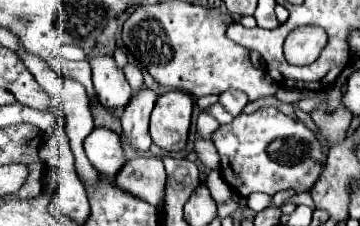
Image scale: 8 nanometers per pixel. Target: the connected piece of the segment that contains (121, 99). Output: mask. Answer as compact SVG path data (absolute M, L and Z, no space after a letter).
M96 56L90 60L92 66L92 80L98 102L108 110L116 110L118 114L132 98L130 84L126 82L124 74L116 68L114 60L108 56Z

